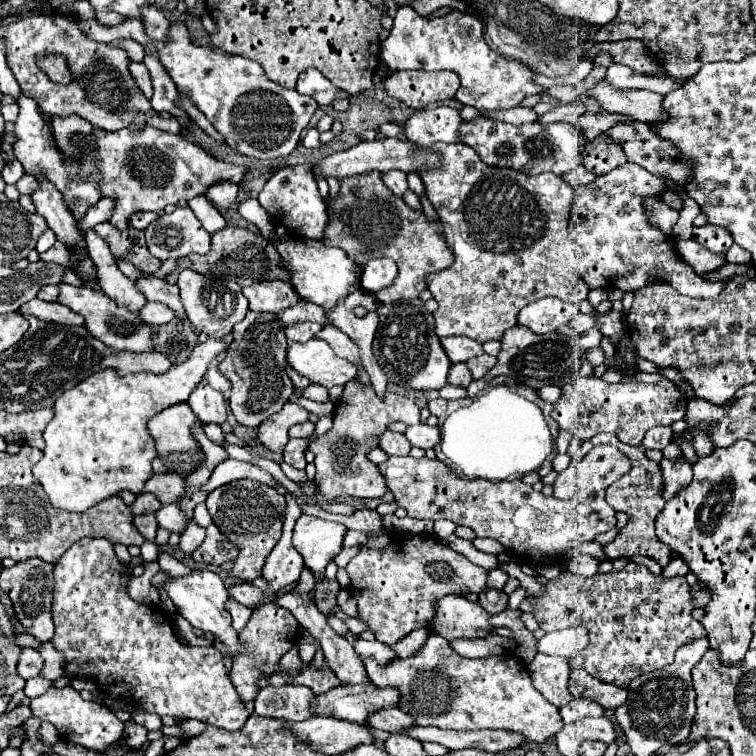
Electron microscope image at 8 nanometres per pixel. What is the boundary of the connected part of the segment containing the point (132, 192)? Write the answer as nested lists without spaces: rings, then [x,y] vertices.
[[[50,116],[50,126],[60,154],[64,154],[70,164],[82,166],[80,176],[102,174],[100,194],[116,202],[108,222],[118,230],[126,230],[136,212],[160,212],[168,204],[204,196],[206,190],[218,182],[238,184],[242,180],[242,166],[220,162],[180,134],[162,132],[152,126],[106,132],[94,128],[80,116]]]

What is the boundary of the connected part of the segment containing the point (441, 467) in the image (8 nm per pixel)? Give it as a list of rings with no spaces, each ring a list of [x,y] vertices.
[[[594,446],[586,458],[580,460],[577,466],[577,487],[578,492],[572,500],[558,500],[558,498],[546,498],[542,492],[536,492],[532,486],[526,486],[522,480],[510,480],[510,482],[490,482],[490,480],[468,480],[458,478],[446,464],[438,460],[428,458],[412,458],[412,456],[390,456],[386,462],[378,464],[380,474],[384,476],[390,492],[396,496],[396,502],[400,508],[408,512],[410,518],[420,520],[452,520],[454,524],[464,524],[474,530],[480,538],[492,538],[500,542],[506,552],[512,554],[514,560],[540,566],[540,564],[556,564],[562,554],[574,550],[582,542],[594,540],[598,534],[608,532],[616,526],[616,510],[606,504],[604,492],[606,488],[624,476],[630,470],[630,460],[614,446]]]

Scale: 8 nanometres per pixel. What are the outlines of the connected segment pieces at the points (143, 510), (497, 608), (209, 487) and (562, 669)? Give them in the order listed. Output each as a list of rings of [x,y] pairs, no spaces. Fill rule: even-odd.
[[[142,494],[142,496],[136,496],[134,504],[130,506],[132,514],[140,516],[140,514],[154,514],[156,510],[160,508],[160,502],[154,494]]]
[[[487,588],[478,596],[478,604],[488,612],[488,614],[498,614],[506,608],[508,596],[502,590]]]
[[[228,458],[228,460],[220,462],[212,470],[212,476],[204,484],[204,492],[212,492],[218,486],[228,484],[228,482],[234,482],[238,478],[250,478],[250,480],[258,480],[258,482],[264,482],[264,484],[274,486],[274,478],[268,472],[264,472],[262,468],[258,468],[254,464],[248,464],[248,462],[240,462],[240,460]]]
[[[536,654],[536,658],[528,666],[528,672],[538,692],[542,692],[542,696],[554,706],[560,708],[572,700],[572,694],[568,690],[570,666],[566,658]]]

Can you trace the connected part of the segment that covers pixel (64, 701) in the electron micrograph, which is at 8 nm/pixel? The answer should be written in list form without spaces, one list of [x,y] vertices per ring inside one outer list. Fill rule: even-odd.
[[[72,686],[50,688],[46,694],[32,700],[30,710],[40,720],[54,724],[58,734],[62,736],[62,740],[68,740],[72,744],[80,744],[80,746],[94,750],[94,752],[106,752],[106,748],[110,748],[114,742],[118,742],[124,734],[124,722],[120,722],[114,712],[110,712],[100,702],[82,700],[80,694]]]

